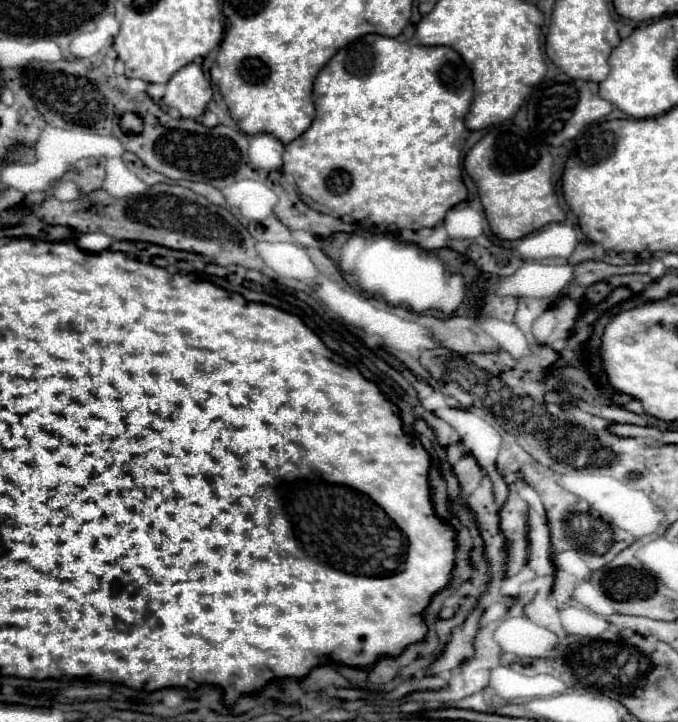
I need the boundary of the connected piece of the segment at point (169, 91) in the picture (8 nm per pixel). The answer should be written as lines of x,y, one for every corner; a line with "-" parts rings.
192,62
178,70
166,84
164,104
176,108
182,118
196,118
204,114
206,104
212,98
212,86
206,80
200,64

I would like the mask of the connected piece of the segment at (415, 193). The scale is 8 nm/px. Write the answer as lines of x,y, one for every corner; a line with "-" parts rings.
366,34
366,36
358,38
356,42
348,44
346,48
342,48
338,54
334,54
334,58
316,76
316,82
314,82
316,118
314,118
312,126
302,136
298,136
294,142
290,142
286,146
286,152
284,152
284,158
282,158
284,160
282,172
288,170
288,174
294,178
294,182
298,184
302,194
306,194
314,202
330,208
338,216
348,214
356,222
368,218
376,226
378,224
384,224
384,226
398,224
400,228
404,228
404,226
432,228
446,216
446,212
452,206
464,202
466,196
468,196
466,186
462,182
460,148
463,146
466,133
464,116
466,116
466,112
470,108
470,102
472,102
472,76
470,76
470,70
466,68
466,64
462,62
462,58
460,58
460,54
456,50
452,50
448,46
413,45
408,42
401,42
397,38
380,36
380,34

